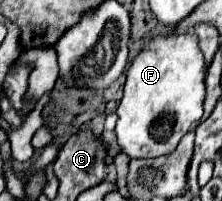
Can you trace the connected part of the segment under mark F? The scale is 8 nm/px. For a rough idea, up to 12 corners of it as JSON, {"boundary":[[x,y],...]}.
{"boundary":[[193,33],[155,37],[129,65],[117,141],[173,153],[203,115]]}

